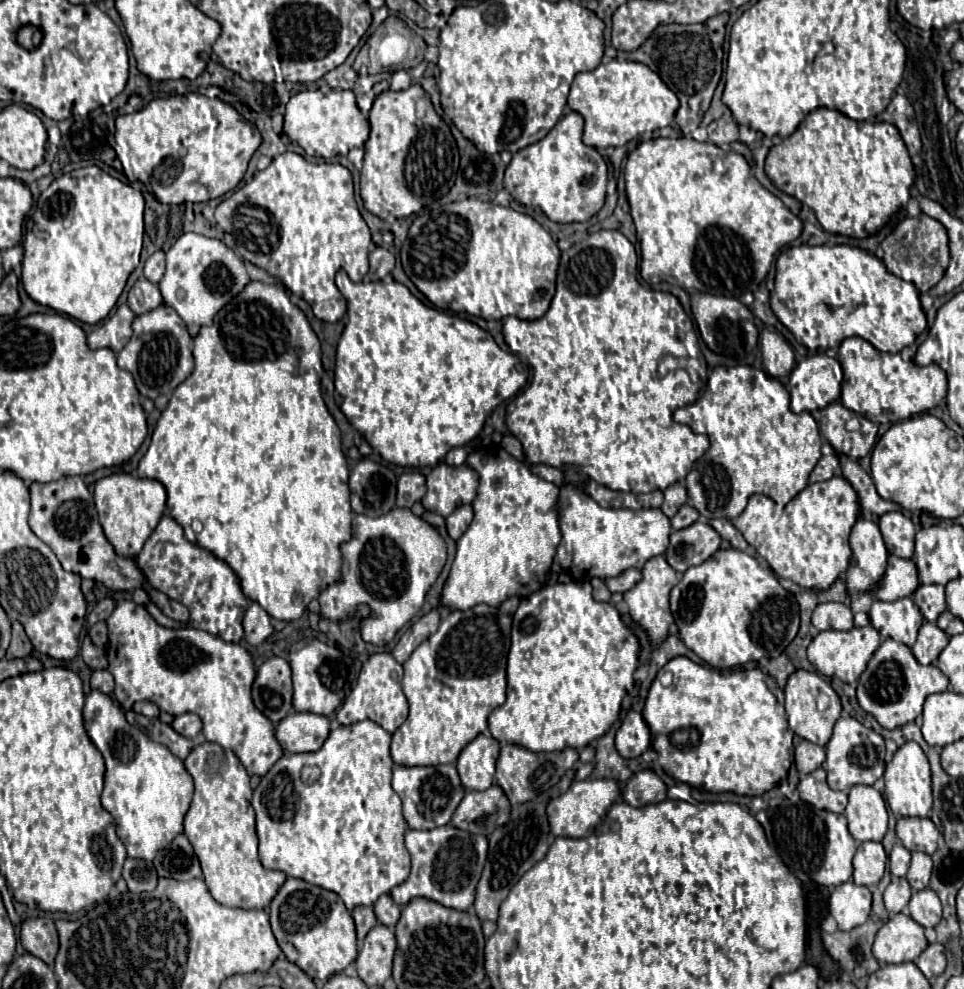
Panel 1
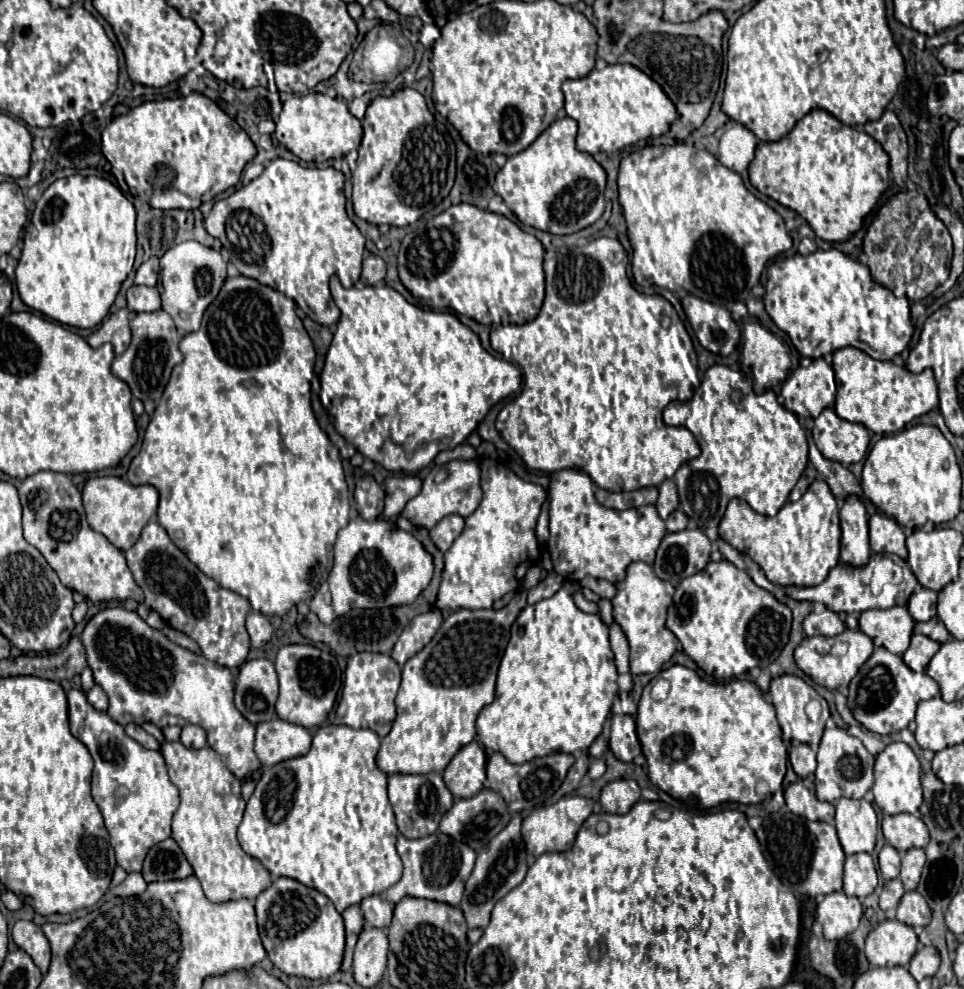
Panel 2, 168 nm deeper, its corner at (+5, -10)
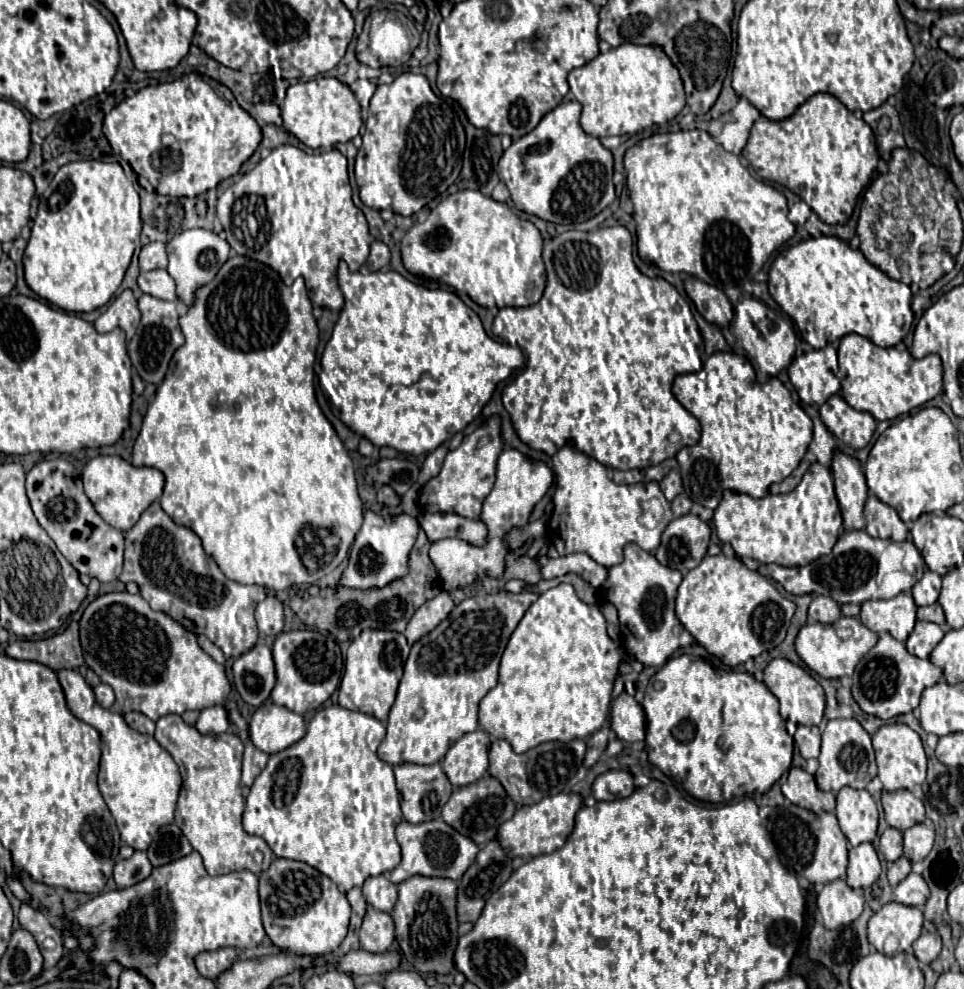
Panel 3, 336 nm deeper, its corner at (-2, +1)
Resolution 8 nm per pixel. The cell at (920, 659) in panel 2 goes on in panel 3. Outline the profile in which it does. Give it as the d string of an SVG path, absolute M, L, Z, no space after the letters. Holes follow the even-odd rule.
M917 621L913 633L909 635L909 639L905 641L907 651L913 653L919 659L929 659L931 651L937 647L937 643L943 639L943 631L937 623L929 623L929 621Z

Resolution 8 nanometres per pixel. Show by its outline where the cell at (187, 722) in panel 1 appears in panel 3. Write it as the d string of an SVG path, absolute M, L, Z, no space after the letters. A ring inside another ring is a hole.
M207 707L207 709L201 711L195 727L197 727L197 731L201 735L219 735L219 733L225 733L229 729L227 711L223 707Z

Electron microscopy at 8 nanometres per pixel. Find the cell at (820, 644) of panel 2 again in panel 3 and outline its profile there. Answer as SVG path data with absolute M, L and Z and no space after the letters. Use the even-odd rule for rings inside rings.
M841 617L835 625L819 625L819 623L807 623L805 627L801 627L797 639L795 639L795 649L799 653L799 657L805 661L805 665L819 673L825 679L839 679L843 675L851 675L857 667L857 663L861 661L861 657L877 643L877 635L873 631L869 631L859 617ZM835 627L851 627L853 629L853 637L849 641L841 641L835 635Z

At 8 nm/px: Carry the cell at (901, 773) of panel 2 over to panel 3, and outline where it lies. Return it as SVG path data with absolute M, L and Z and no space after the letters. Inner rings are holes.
M883 725L873 735L873 749L879 765L879 779L887 791L913 791L915 785L921 785L927 775L927 755L923 751L919 735L907 725Z

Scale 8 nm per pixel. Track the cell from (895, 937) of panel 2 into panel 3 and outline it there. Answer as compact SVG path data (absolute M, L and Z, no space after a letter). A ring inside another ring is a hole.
M901 903L883 905L869 921L869 941L885 955L911 951L923 929L923 913Z

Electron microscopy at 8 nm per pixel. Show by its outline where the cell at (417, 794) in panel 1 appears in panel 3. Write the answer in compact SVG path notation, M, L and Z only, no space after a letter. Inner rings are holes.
M401 763L395 765L395 779L397 779L397 789L401 793L401 811L403 817L409 823L423 823L423 821L433 821L441 819L441 809L449 801L453 793L453 785L449 783L447 775L443 773L439 763L433 765L415 765L415 763Z

